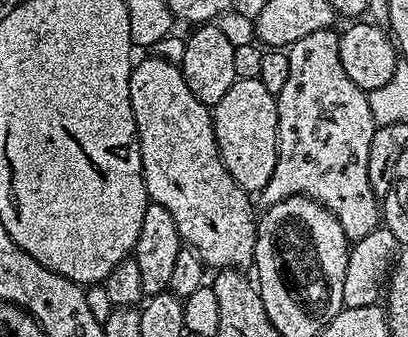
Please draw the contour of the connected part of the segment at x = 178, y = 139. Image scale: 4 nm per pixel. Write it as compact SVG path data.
M155 54L148 55L145 60L137 59L133 63L130 78L130 106L134 110L148 199L158 206L166 206L166 210L172 212L181 241L195 251L209 269L251 269L254 264L258 216L252 213L249 193L238 186L222 162L209 105L194 98L190 86L186 86L186 78L179 64L166 62Z

